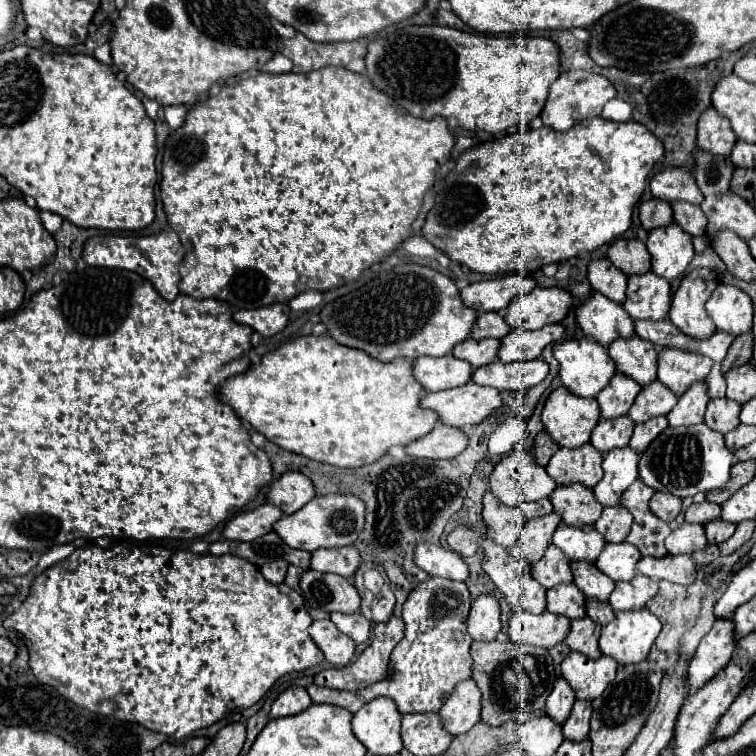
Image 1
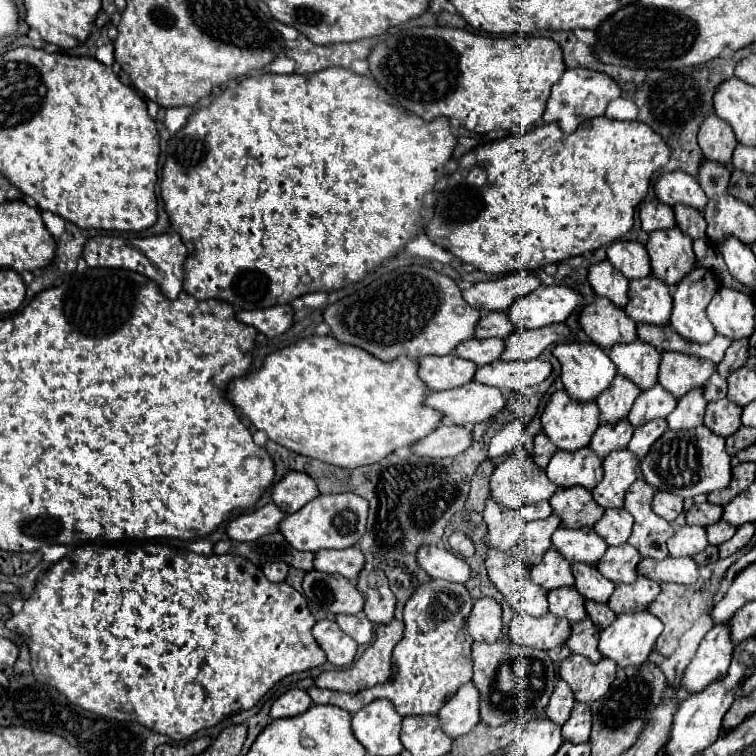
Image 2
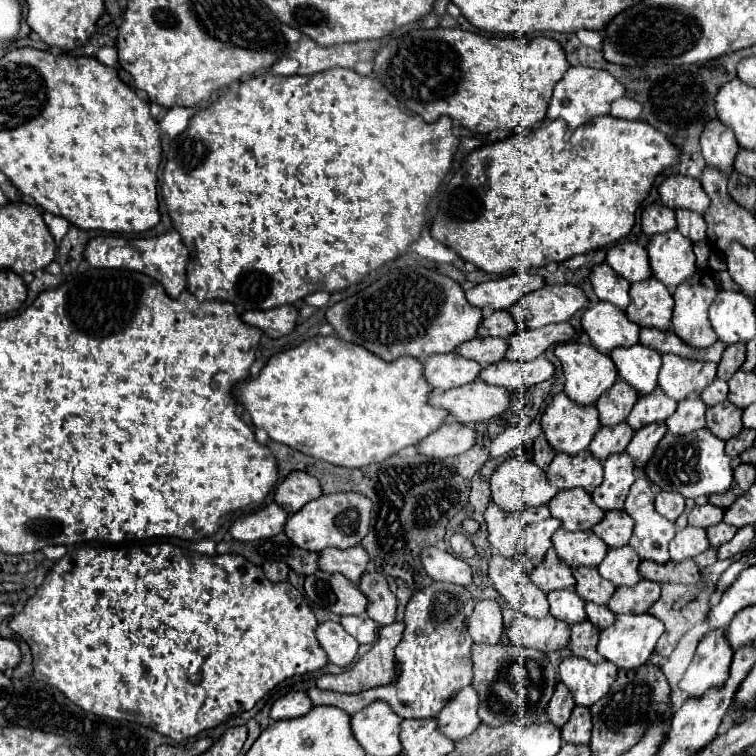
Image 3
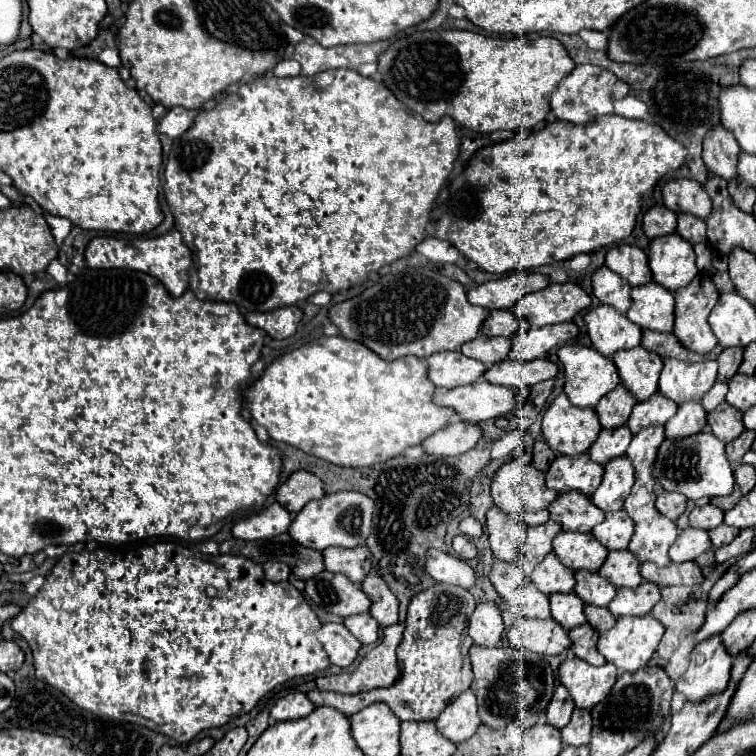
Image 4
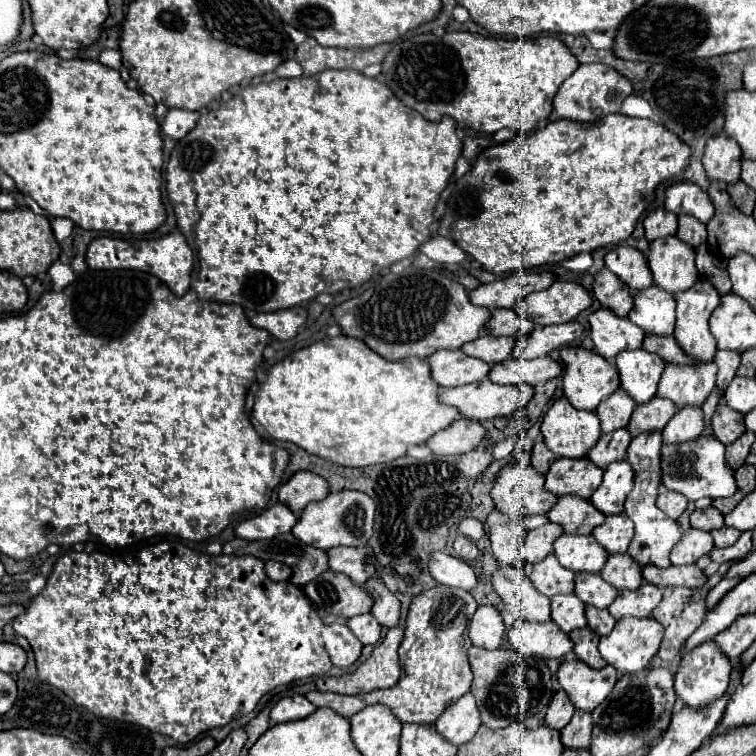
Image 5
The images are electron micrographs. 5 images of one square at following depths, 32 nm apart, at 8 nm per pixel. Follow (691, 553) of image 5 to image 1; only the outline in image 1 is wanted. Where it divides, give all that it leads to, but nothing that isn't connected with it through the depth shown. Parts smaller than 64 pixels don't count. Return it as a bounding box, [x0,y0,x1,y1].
[666,522,706,554]

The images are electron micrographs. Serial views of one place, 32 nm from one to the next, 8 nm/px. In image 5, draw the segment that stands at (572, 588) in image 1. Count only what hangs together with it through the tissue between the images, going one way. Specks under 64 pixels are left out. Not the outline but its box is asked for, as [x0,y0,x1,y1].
[552,594,586,634]

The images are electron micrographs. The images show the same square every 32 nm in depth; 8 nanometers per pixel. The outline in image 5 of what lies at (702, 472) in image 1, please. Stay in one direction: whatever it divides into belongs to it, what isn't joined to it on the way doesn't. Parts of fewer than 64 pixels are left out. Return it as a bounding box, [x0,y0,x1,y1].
[660,434,736,500]

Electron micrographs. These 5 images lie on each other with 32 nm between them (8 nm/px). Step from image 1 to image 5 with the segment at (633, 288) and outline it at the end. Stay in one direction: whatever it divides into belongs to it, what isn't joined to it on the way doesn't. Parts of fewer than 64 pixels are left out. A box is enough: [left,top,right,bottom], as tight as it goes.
[628,286,674,336]

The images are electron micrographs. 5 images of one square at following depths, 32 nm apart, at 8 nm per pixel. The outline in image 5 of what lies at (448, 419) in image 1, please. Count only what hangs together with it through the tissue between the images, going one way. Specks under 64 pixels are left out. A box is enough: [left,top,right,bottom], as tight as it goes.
[438,378,534,422]

